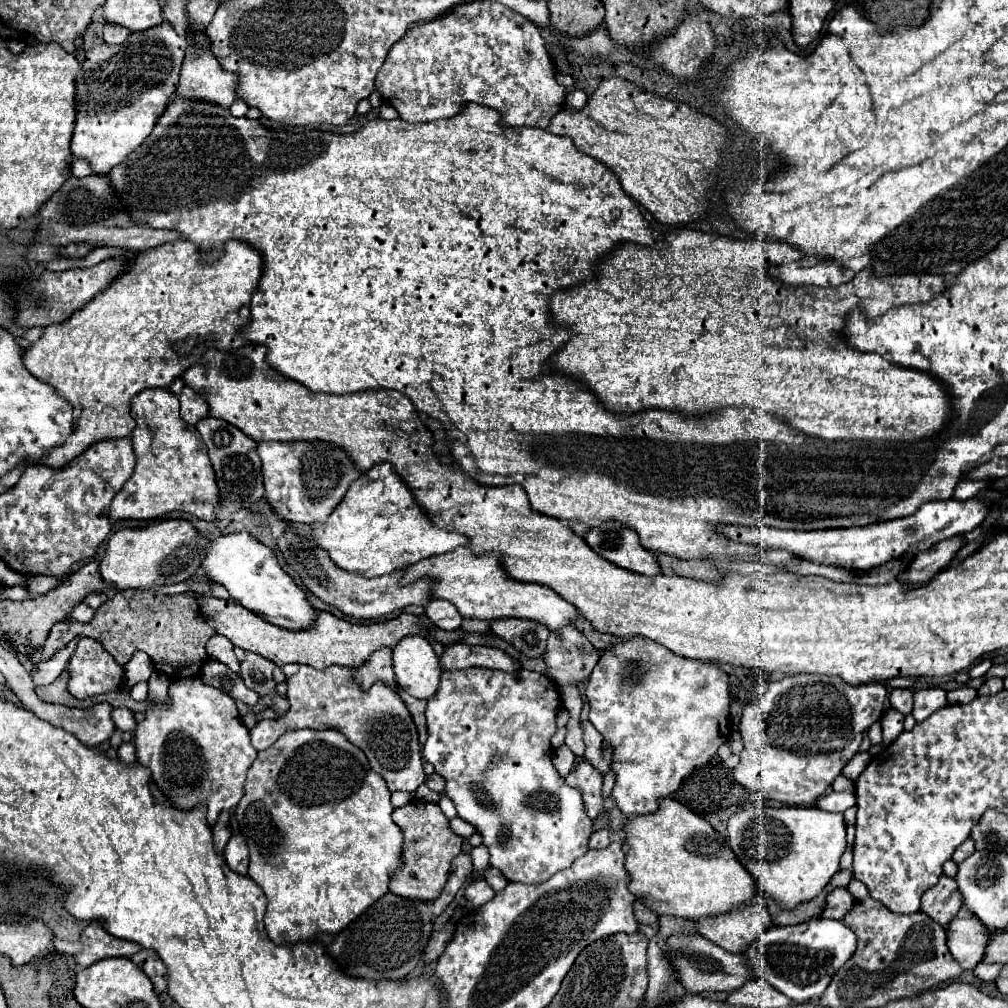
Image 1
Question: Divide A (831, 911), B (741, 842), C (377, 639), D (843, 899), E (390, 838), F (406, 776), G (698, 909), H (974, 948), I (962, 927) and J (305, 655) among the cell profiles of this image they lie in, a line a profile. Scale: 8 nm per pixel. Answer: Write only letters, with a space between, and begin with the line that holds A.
A D
B
C J
E
F
G
H I

